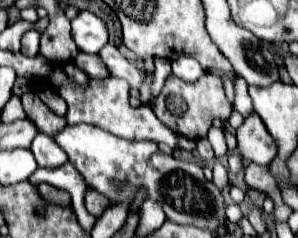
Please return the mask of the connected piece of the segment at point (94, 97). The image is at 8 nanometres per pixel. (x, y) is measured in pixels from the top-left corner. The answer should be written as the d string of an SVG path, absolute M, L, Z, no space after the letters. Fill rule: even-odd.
M64 63L58 67L58 71L52 71L42 83L50 85L66 103L66 121L70 125L88 123L94 127L100 127L116 137L122 139L134 139L134 141L156 141L156 143L168 144L174 151L178 150L178 135L171 131L162 121L156 119L154 111L149 105L141 105L137 108L130 105L130 85L126 79L118 79L110 75L108 79L92 79L82 69L78 69L74 63ZM100 111L100 117L96 117Z

